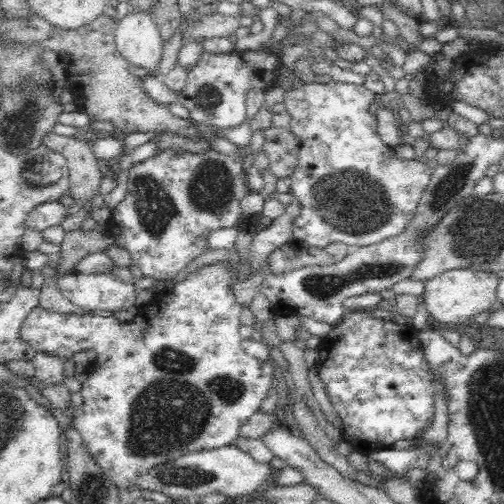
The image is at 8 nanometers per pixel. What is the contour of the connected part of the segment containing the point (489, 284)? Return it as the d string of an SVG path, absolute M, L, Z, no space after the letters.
M471 268L447 270L424 282L425 288L420 296L425 308L435 321L435 326L445 328L451 325L464 324L496 303L498 280L495 272L476 272Z

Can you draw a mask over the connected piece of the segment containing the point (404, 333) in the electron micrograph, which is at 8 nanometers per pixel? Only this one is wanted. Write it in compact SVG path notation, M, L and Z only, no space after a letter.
M369 310L362 311L346 311L343 315L343 319L340 325L335 325L332 330L326 336L322 337L317 350L319 355L315 363L315 369L318 371L322 382L324 382L324 388L326 388L326 394L331 400L333 407L335 408L338 416L341 418L341 432L342 440L348 441L354 448L354 450L368 455L371 452L380 450L382 448L390 448L396 440L408 440L414 438L420 438L423 433L433 425L434 418L434 401L436 394L436 384L433 380L434 370L431 368L425 357L421 340L419 339L418 329L412 324L398 324L394 321L388 321L385 319L378 319L374 317Z

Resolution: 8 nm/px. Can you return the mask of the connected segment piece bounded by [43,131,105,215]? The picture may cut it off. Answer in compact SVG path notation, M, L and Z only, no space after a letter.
M48 132L44 134L43 144L52 149L60 156L60 160L67 164L70 169L70 192L72 197L78 201L78 205L73 208L67 208L67 212L76 215L80 212L80 208L86 200L94 198L99 191L105 169L95 158L91 142L78 141L72 136L59 135L57 133Z

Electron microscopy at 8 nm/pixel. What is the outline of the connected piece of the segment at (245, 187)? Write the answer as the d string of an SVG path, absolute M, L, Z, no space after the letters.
M212 146L208 151L200 153L192 153L172 147L168 148L168 150L156 153L152 158L148 158L148 160L144 160L144 162L138 162L129 168L130 179L128 180L128 193L124 200L120 201L120 203L116 204L116 207L112 209L112 216L108 222L105 223L105 226L114 239L115 244L128 250L132 264L140 268L144 278L152 278L156 281L174 279L177 272L184 270L192 260L210 250L208 237L211 232L224 228L234 228L238 230L241 222L244 222L246 219L251 220L250 218L243 218L243 209L241 208L242 199L251 193L249 189L250 183L247 177L248 172L243 169L244 161L244 157L240 157L238 153L234 155L224 155L212 148Z

